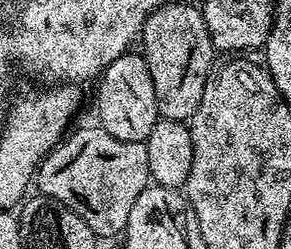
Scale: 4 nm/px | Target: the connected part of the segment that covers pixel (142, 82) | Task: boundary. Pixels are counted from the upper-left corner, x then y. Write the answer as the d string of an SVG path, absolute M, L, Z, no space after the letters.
M126 53L115 57L115 61L111 61L111 65L101 72L97 85L99 126L111 133L111 137L119 137L119 141L144 143L159 118L155 85L151 85L151 73L144 55Z

